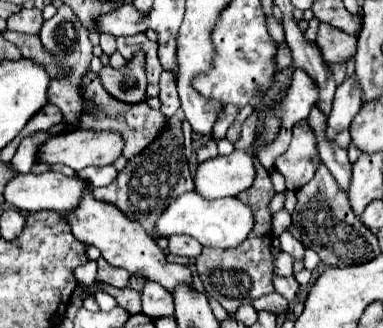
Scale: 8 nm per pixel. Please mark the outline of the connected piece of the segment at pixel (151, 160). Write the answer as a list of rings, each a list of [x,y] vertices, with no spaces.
[[[180,108],[174,116],[170,116],[166,120],[164,128],[152,140],[152,144],[148,144],[148,148],[144,148],[138,156],[134,156],[126,164],[126,168],[122,172],[118,172],[116,182],[94,190],[96,198],[118,206],[128,218],[140,222],[152,238],[158,238],[156,234],[152,234],[152,222],[156,222],[156,214],[160,210],[164,210],[164,206],[168,202],[172,202],[172,198],[194,190],[190,166],[188,166],[188,160],[184,158],[182,122],[184,122],[184,112]]]

